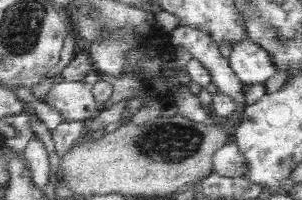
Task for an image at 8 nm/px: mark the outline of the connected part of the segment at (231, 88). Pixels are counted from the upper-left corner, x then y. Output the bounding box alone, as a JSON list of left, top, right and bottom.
[170,26,245,109]

